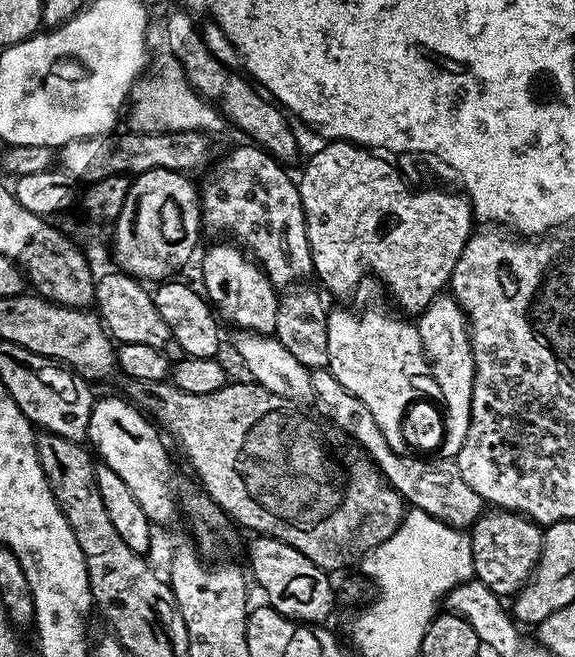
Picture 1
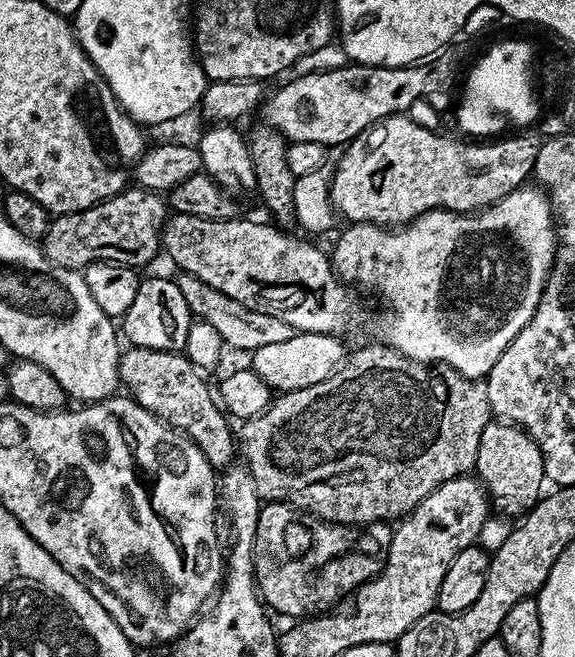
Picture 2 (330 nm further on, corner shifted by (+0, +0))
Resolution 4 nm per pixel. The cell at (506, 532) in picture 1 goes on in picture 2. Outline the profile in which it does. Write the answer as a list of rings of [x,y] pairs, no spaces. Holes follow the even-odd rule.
[[[490,422],[486,430],[482,430],[482,442],[478,442],[478,458],[476,459],[475,475],[488,493],[491,507],[505,517],[520,518],[533,508],[542,495],[540,483],[545,483],[544,459],[538,446],[528,437],[527,432],[507,422]]]

